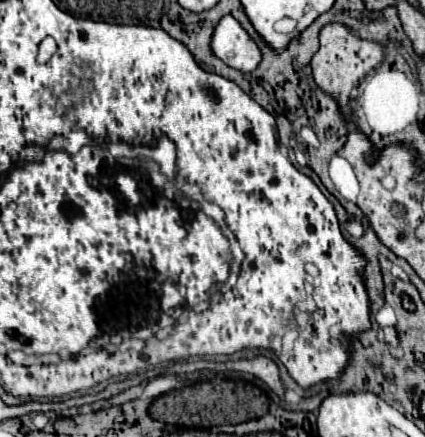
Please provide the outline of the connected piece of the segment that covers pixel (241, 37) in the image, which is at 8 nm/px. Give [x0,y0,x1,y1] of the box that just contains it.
[211,16,261,72]

